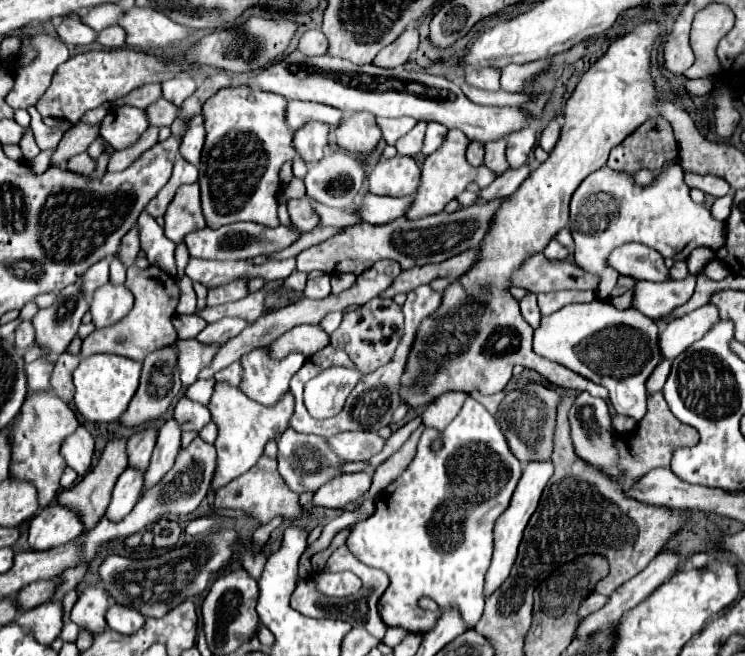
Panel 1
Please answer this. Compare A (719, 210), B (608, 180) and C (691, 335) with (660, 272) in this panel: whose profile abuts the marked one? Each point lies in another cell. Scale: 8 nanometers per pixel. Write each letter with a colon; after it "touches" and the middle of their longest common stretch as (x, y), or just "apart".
A: apart
B: touches (627, 243)
C: apart

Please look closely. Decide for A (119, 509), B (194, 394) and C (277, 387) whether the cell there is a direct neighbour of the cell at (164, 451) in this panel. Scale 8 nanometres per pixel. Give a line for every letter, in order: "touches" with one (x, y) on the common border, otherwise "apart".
A: touches (143, 483)
B: apart
C: apart

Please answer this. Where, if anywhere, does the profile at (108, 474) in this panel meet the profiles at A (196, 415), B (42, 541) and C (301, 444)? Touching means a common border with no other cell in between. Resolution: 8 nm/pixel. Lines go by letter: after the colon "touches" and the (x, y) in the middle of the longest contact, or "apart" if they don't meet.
A: apart
B: touches (74, 511)
C: apart

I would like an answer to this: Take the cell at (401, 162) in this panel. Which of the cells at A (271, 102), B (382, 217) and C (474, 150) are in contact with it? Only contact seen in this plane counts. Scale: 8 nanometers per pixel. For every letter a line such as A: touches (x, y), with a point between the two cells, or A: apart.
A: apart
B: touches (388, 195)
C: apart

